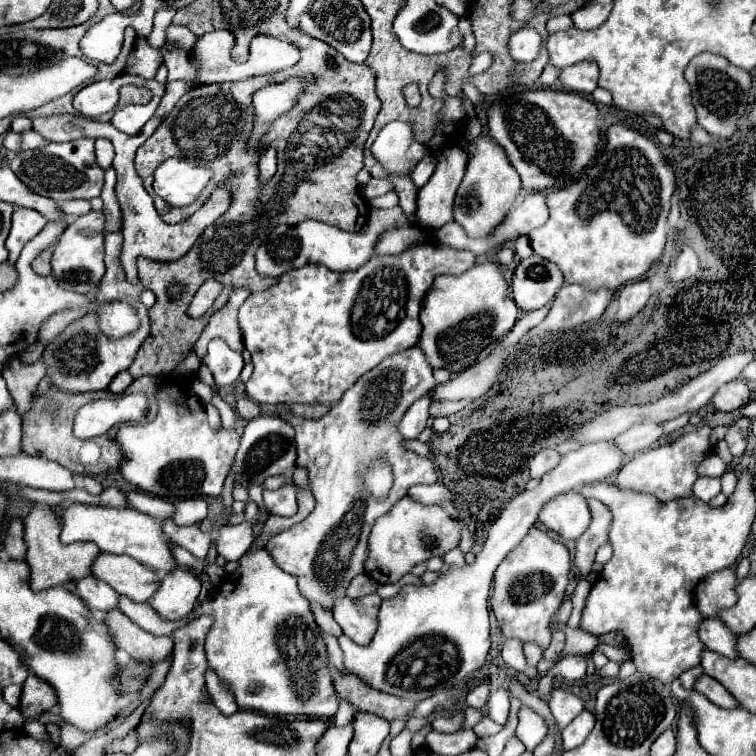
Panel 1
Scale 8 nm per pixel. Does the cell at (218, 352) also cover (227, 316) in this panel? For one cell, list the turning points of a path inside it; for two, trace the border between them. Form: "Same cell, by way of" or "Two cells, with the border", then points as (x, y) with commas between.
Two cells, with the border (201, 359), (206, 355), (208, 344), (216, 338), (223, 339), (233, 351), (242, 353)

